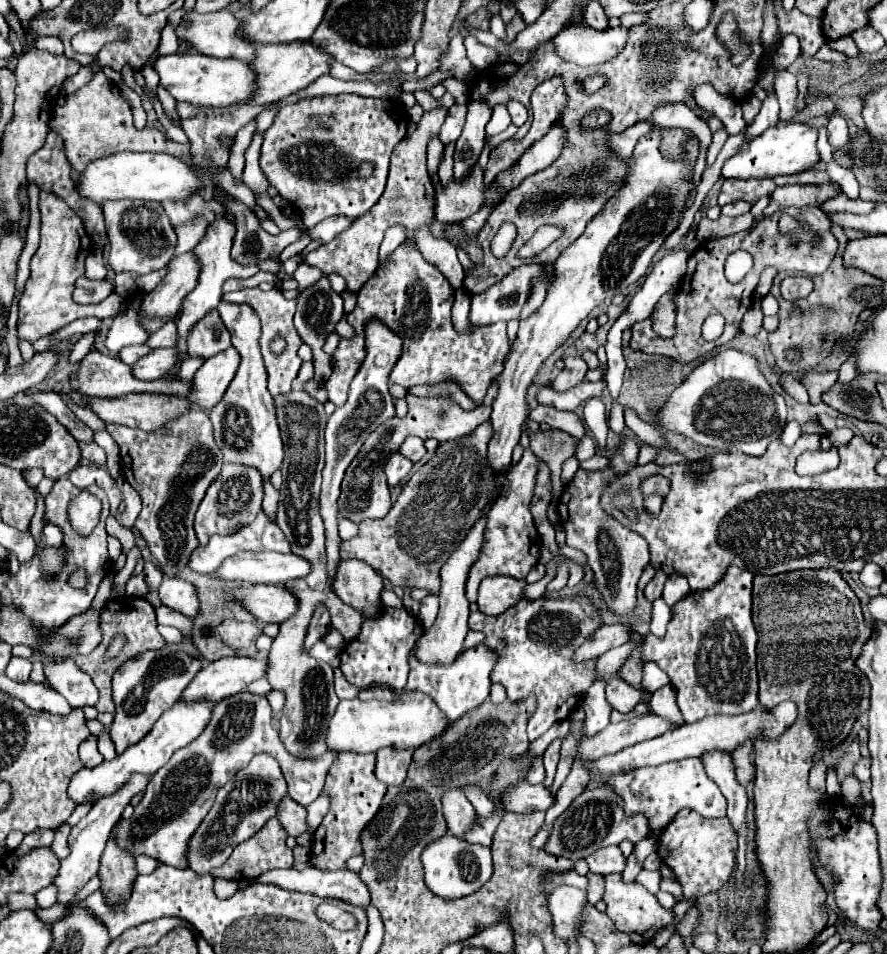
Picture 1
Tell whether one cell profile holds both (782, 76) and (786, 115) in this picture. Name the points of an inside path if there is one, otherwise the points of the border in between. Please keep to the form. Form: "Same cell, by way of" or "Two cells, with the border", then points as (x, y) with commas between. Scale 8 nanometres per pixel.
Same cell, by way of (784, 94)

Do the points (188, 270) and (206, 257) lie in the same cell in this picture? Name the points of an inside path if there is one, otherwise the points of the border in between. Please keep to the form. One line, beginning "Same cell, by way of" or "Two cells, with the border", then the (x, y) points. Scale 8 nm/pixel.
Two cells, with the border (172, 321), (179, 312), (183, 299), (195, 289), (197, 284), (200, 265), (191, 252)

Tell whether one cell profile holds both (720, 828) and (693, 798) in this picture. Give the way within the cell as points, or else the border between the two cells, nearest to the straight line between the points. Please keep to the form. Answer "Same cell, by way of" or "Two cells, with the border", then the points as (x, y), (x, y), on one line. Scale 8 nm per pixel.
Two cells, with the border (658, 834), (675, 818), (679, 811), (686, 808), (692, 809), (706, 818), (723, 818), (726, 816)

